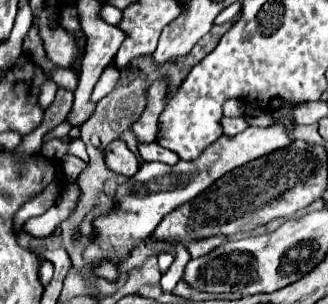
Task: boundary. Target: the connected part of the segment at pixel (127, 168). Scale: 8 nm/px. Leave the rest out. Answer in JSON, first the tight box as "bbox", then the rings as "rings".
{"bbox":[106,139,140,177],"rings":[[[122,139],[112,141],[112,143],[108,145],[108,149],[106,149],[106,165],[108,165],[112,171],[116,171],[116,173],[120,173],[120,175],[124,175],[124,177],[132,177],[132,175],[136,175],[138,169],[140,169],[138,157],[126,147],[126,143],[124,143]]]}

